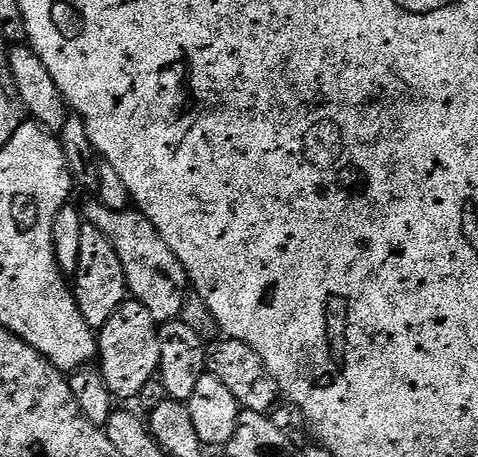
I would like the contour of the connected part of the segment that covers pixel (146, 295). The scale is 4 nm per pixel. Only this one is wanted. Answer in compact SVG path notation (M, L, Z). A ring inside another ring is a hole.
M96 198L90 200L90 204L84 205L83 208L84 219L91 226L95 226L95 230L100 230L103 238L111 242L111 246L115 246L115 254L119 254L119 262L123 266L128 295L143 306L147 306L151 318L155 318L158 325L178 319L183 310L190 282L179 258L171 254L171 246L163 242L159 230L155 230L155 226L151 226L149 219L141 212L111 210Z

